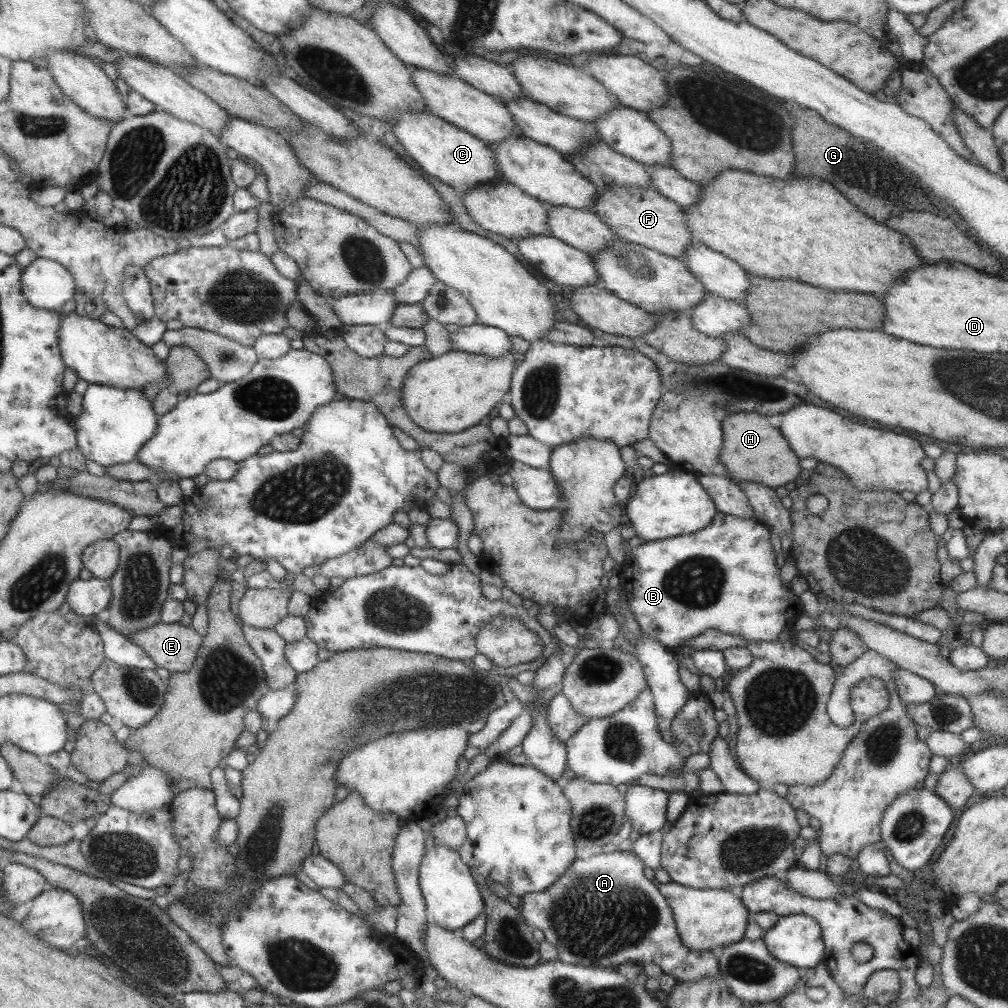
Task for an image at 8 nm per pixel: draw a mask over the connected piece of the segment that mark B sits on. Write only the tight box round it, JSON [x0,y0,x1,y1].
[615,511,804,649]

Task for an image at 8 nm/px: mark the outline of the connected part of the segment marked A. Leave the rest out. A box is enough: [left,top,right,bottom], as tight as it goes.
[518,850,721,981]

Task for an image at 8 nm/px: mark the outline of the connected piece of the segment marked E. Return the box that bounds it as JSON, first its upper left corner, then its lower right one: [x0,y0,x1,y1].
[129,620,204,674]

